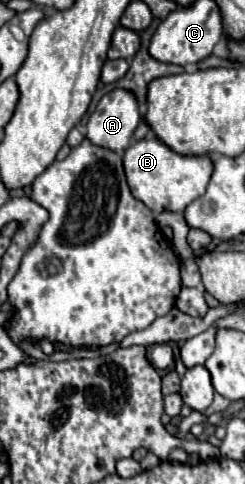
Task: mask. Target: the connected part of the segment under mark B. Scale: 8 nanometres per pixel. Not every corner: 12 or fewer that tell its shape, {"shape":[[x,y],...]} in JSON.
{"shape":[[153,133],[125,151],[133,197],[181,213],[205,193],[209,155],[179,155]]}

